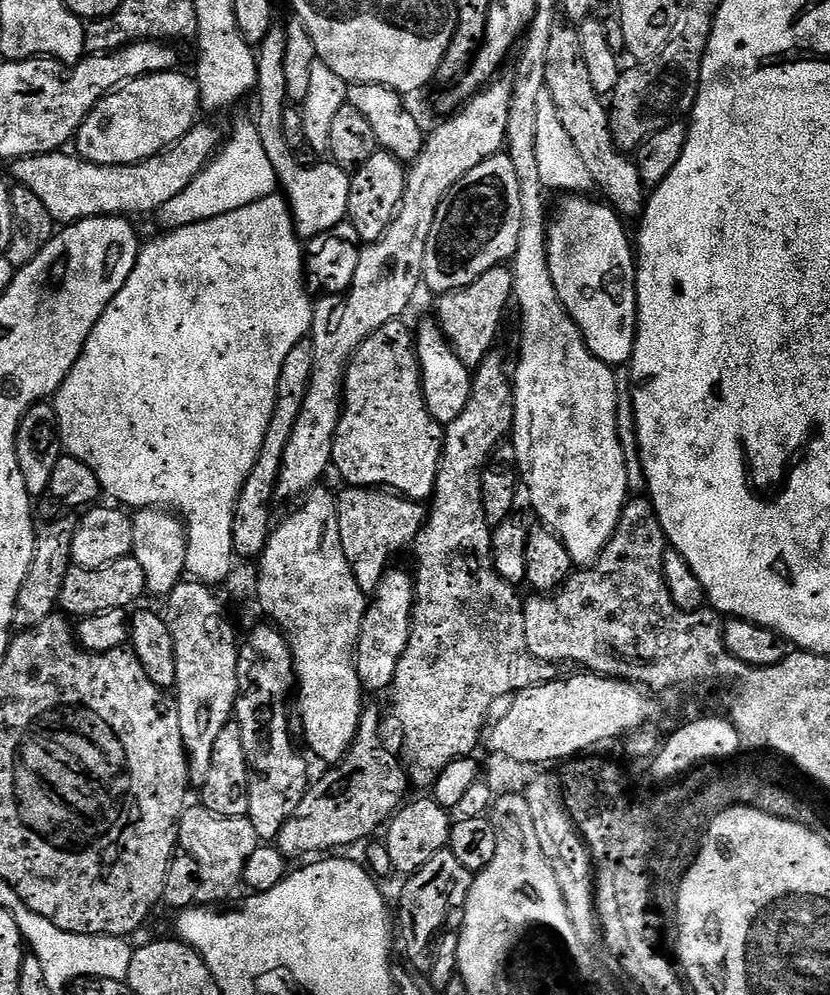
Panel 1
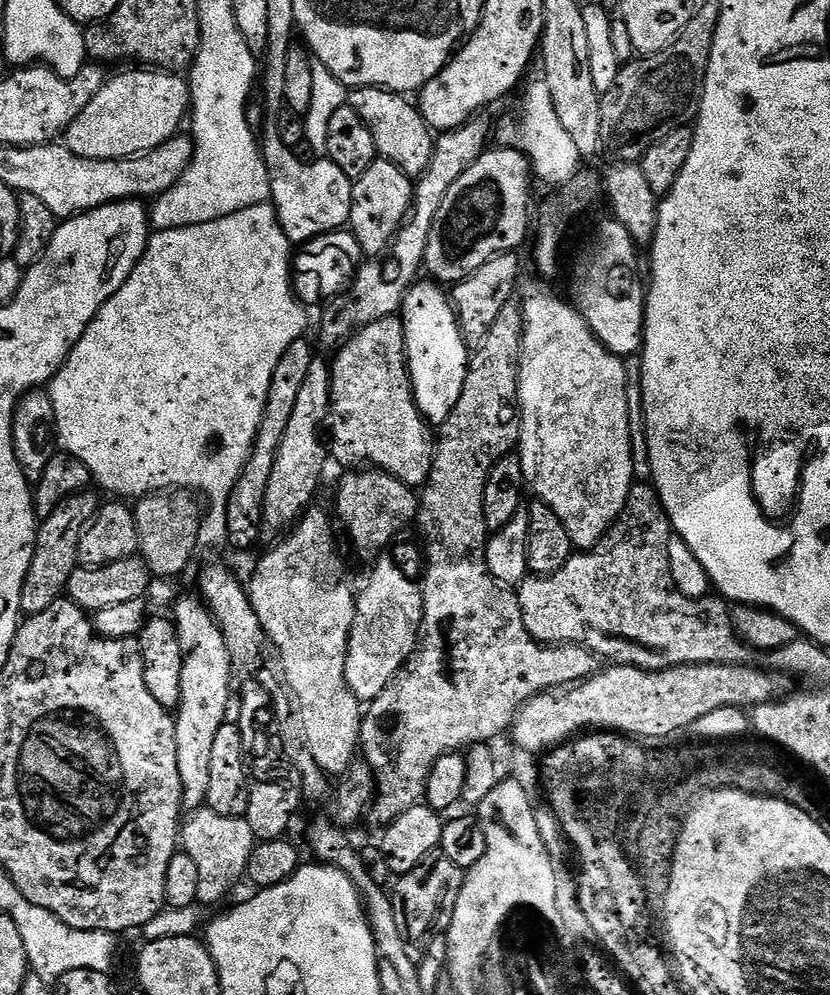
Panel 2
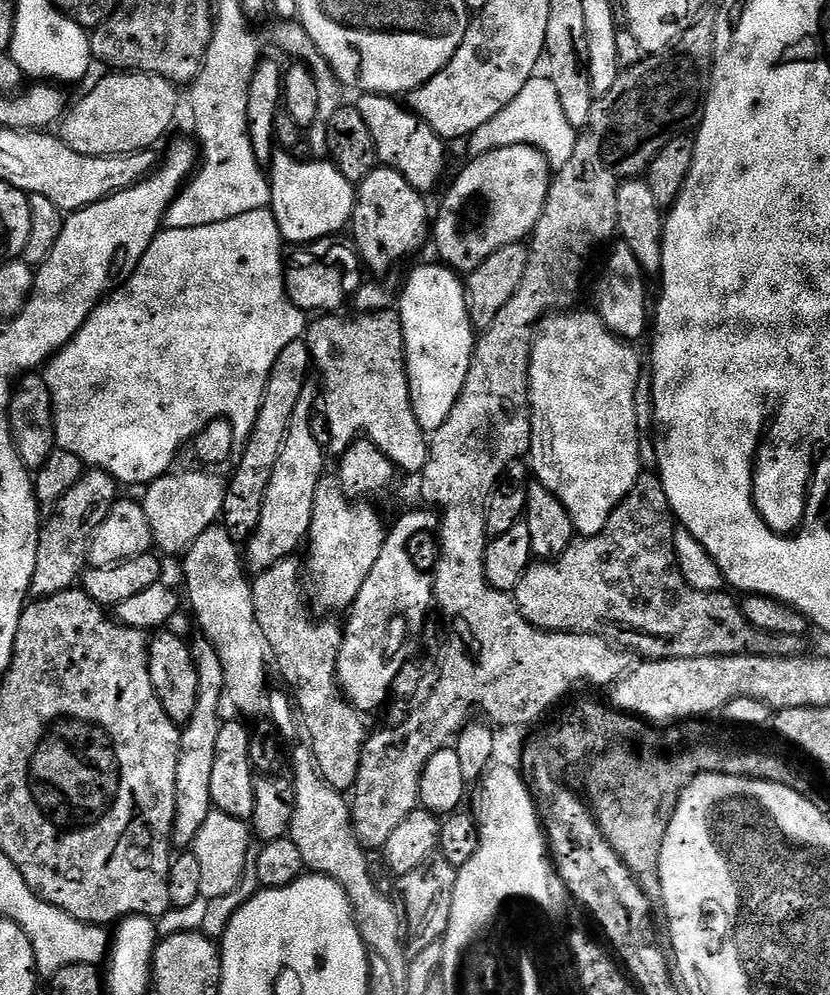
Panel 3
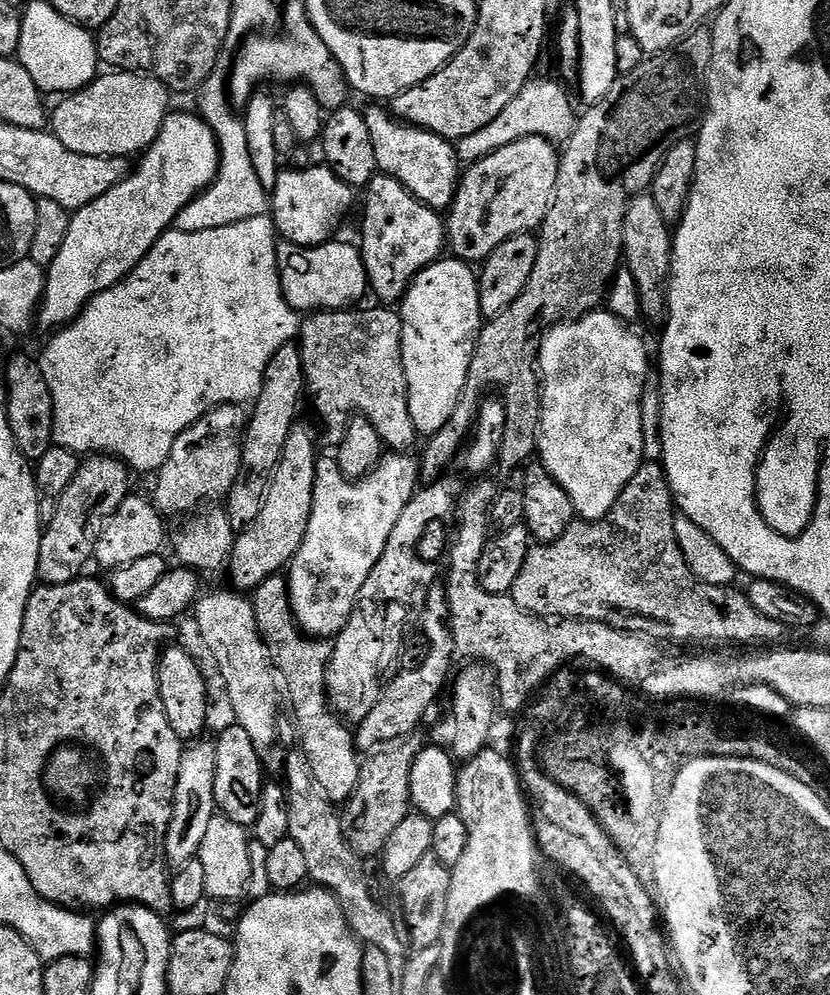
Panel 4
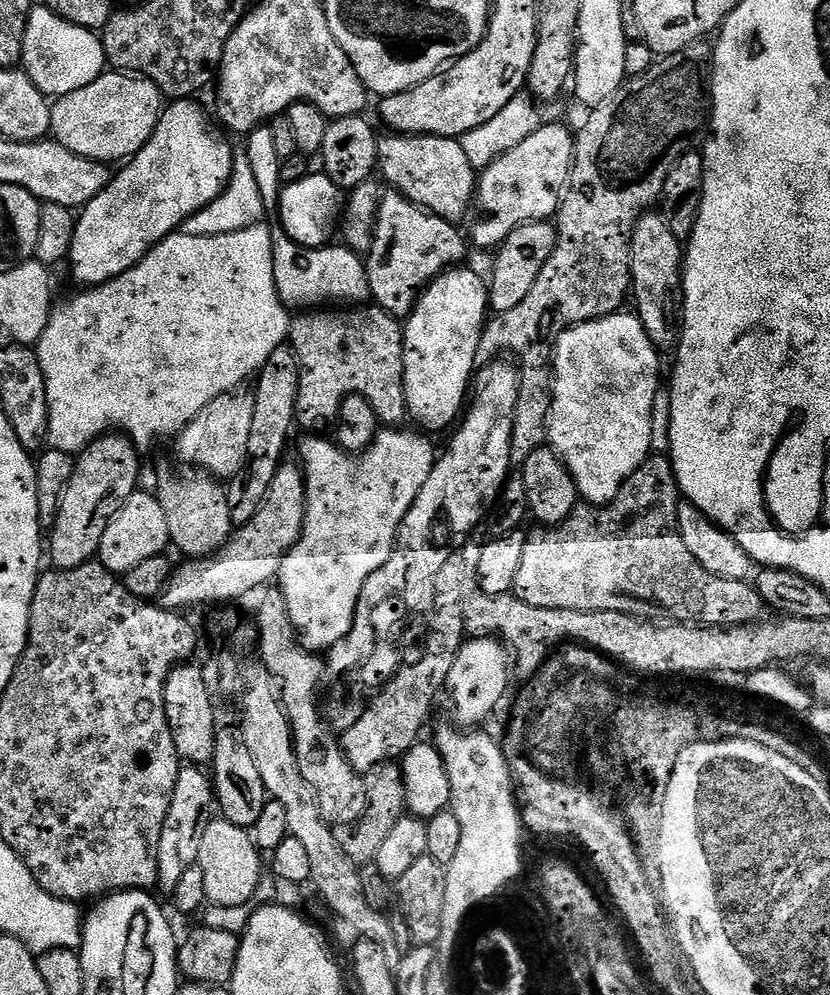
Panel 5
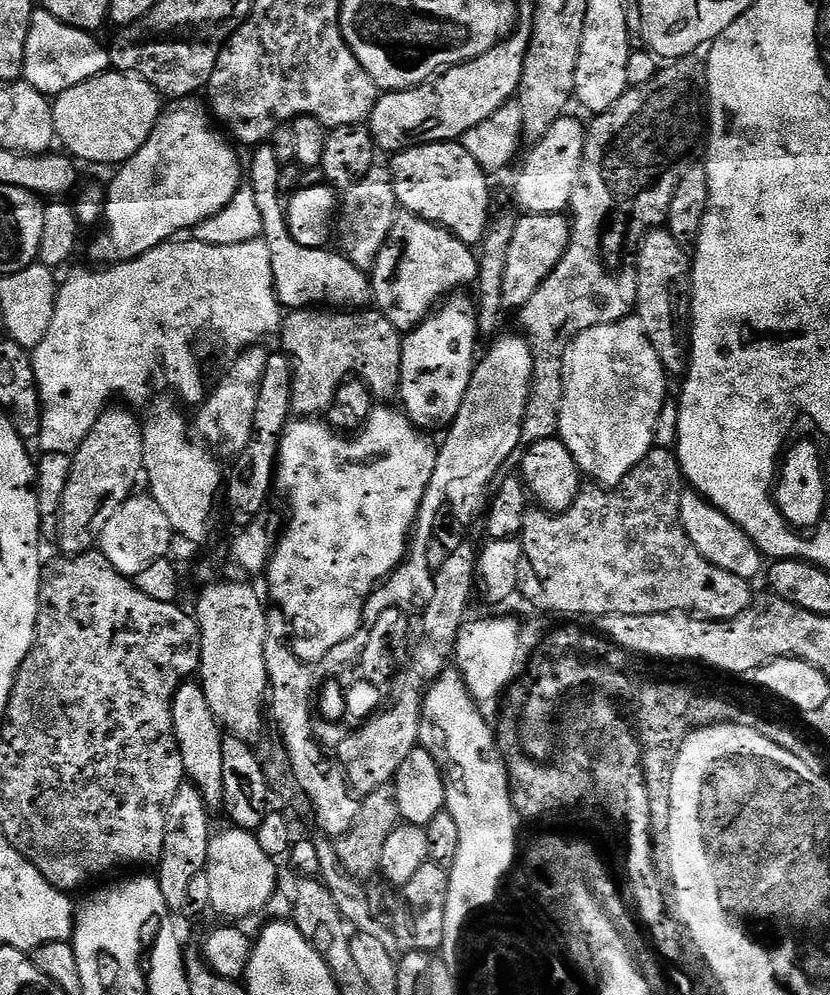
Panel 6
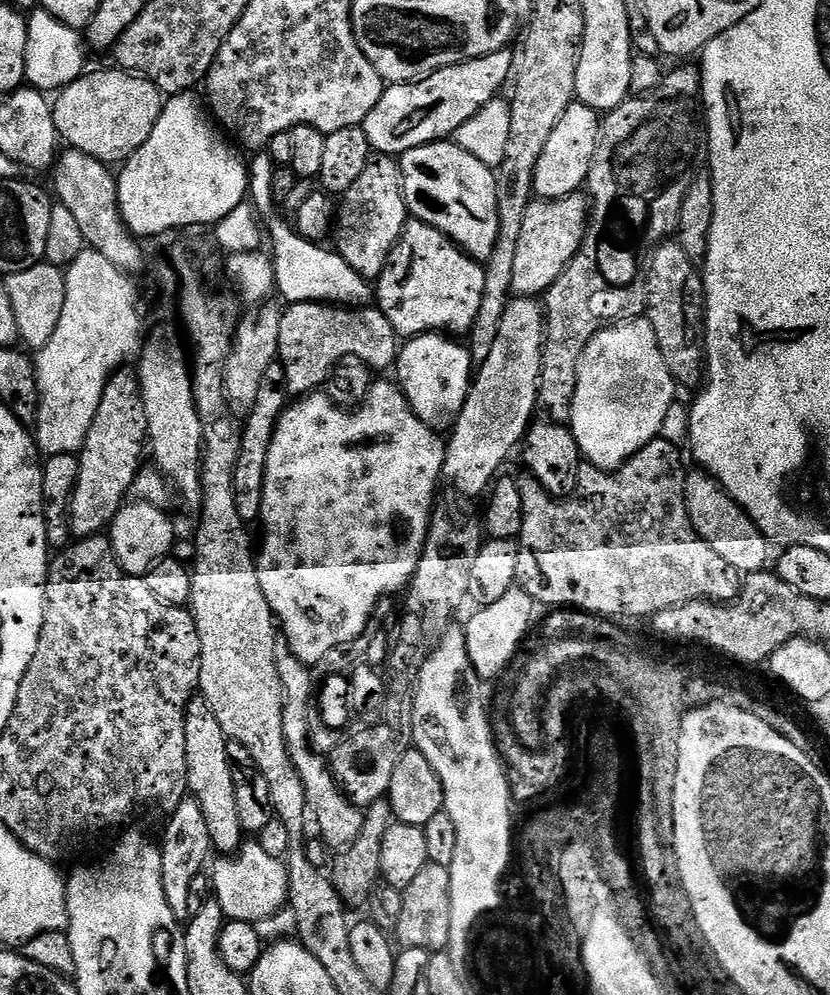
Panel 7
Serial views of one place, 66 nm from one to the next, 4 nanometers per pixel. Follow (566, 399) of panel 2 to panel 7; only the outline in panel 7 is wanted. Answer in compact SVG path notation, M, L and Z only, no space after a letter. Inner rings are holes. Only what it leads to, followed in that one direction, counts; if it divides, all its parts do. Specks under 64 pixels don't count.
M647 318L639 320L625 320L623 324L614 324L611 328L604 328L586 346L586 350L580 356L580 365L576 368L576 389L572 399L572 411L570 413L570 427L574 438L580 447L580 455L591 467L601 468L604 472L615 472L621 468L638 450L642 450L649 442L657 439L662 430L662 422L666 422L666 410L677 399L678 385L676 379L666 370L666 362L662 358L662 350L658 350L658 338L654 338L654 326L650 326Z

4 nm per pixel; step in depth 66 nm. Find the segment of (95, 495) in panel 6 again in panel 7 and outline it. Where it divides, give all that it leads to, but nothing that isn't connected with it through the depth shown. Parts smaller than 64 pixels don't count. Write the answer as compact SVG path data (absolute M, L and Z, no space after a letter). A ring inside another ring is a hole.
M128 366L118 368L106 382L102 402L98 402L98 414L94 414L90 434L86 434L78 453L80 469L70 509L70 527L76 538L103 533L111 525L129 499L134 478L146 460L146 406L142 406L140 377L130 369Z

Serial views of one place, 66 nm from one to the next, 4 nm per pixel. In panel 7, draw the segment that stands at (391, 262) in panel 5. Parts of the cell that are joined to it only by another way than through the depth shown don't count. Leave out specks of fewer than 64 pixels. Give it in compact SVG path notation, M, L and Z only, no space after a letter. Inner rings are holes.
M409 219L400 240L390 250L380 279L375 281L375 303L386 314L397 337L411 338L428 333L472 331L474 318L486 290L484 264L473 260L463 248L434 226Z

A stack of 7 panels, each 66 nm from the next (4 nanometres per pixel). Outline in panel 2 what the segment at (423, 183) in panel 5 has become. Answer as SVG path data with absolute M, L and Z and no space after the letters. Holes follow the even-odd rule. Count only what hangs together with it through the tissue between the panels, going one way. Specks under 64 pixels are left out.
M353 88L347 93L347 107L352 108L366 122L376 143L377 157L389 160L398 170L408 176L423 176L428 164L432 161L434 151L434 133L422 118L419 107L412 104L407 95L389 92L387 88Z

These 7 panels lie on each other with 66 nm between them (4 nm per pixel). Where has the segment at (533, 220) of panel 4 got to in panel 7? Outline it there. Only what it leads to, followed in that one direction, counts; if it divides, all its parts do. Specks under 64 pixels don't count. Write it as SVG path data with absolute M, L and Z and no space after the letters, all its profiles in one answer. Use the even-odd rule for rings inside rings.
M579 102L572 103L566 114L558 118L558 126L554 126L554 134L550 134L546 141L546 150L542 150L542 158L538 158L538 166L534 170L532 186L539 199L560 200L579 193L585 187L598 150L601 123L601 113Z

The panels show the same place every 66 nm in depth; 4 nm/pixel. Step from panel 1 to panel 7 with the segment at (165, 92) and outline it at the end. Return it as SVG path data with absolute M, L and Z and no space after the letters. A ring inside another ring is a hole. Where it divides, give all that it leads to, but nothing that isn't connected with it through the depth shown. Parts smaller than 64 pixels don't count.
M115 71L79 76L74 83L60 89L52 104L57 137L63 143L65 140L68 148L82 150L82 154L90 154L109 166L129 160L142 142L150 138L162 107L162 93L151 80Z

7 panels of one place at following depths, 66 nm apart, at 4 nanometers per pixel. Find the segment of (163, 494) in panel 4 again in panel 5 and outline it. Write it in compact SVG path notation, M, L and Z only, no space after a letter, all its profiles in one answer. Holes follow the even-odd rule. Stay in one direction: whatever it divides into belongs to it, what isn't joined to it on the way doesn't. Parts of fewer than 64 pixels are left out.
M237 390L235 392L229 392L226 396L219 396L214 402L210 402L210 406L206 406L200 411L197 416L190 421L185 428L178 433L175 437L174 443L176 443L176 456L182 463L188 464L184 466L191 466L193 469L201 472L207 472L209 476L215 476L217 480L221 482L227 482L232 479L233 476L238 474L238 470L242 470L242 466L246 462L248 455L246 454L246 446L250 446L250 426L254 422L254 395L246 394L243 396L243 391Z

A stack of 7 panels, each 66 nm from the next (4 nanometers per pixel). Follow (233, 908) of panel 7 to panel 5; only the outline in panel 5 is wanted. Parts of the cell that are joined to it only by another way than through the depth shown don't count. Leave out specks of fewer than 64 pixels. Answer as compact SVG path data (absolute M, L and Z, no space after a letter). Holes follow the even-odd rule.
M223 818L209 819L202 834L198 858L209 905L217 904L220 908L240 908L255 894L256 887L260 884L262 856L245 829L234 826Z

